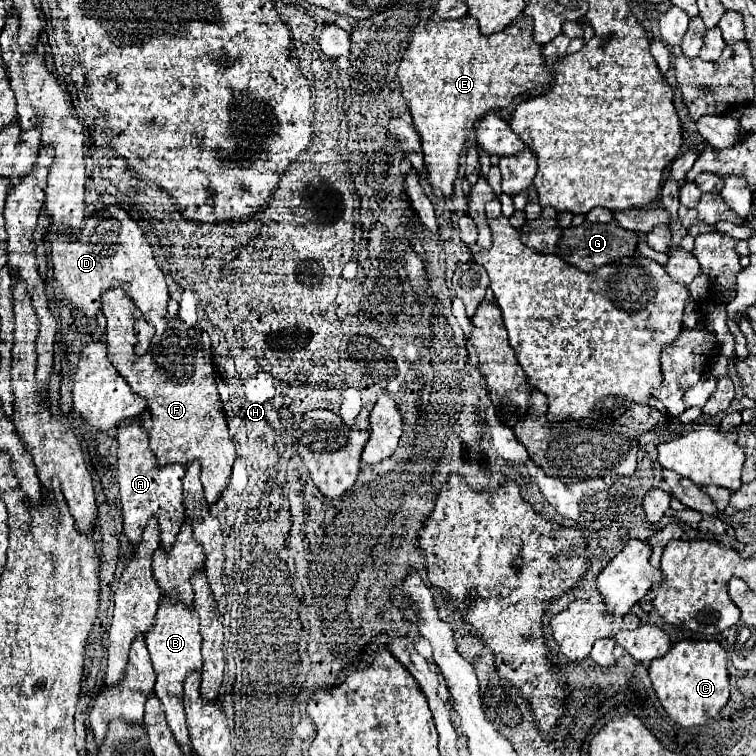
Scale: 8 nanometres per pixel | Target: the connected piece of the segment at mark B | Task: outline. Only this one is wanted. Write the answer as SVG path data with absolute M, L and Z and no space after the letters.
M162 597L158 613L156 613L156 623L152 631L146 633L146 647L150 651L150 659L154 665L156 673L156 687L154 693L164 705L166 721L168 727L174 733L174 739L182 747L186 755L192 753L190 737L188 737L188 727L186 727L186 715L184 715L184 701L182 701L182 687L184 679L188 673L200 671L202 669L202 655L200 655L200 623L198 623L198 613L194 609L188 609L184 603L174 603L166 597Z

